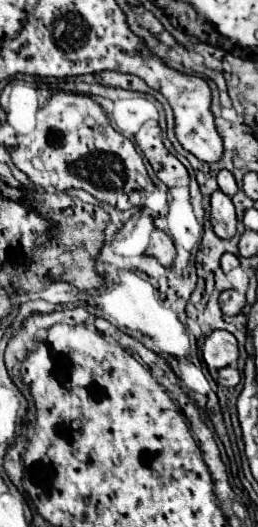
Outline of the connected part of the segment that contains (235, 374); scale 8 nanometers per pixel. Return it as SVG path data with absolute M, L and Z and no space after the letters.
M223 367L221 371L219 371L219 385L223 385L223 387L235 387L237 383L239 383L239 371L235 369L235 367Z

